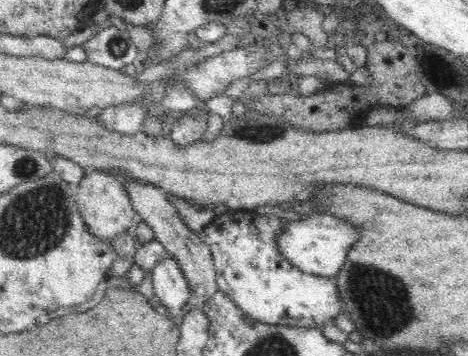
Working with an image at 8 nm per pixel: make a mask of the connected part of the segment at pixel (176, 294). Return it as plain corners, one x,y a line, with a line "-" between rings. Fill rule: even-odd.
166,254
151,270
153,290
165,308
184,308
191,290
179,264

